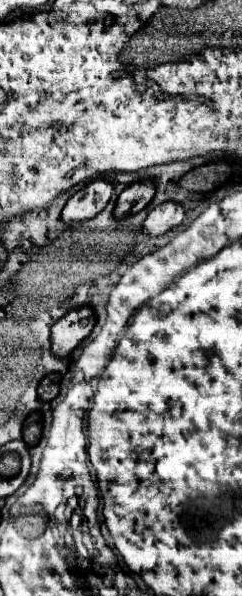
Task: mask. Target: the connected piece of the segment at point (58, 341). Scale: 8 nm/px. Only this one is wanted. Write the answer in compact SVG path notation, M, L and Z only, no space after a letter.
M90 305L68 311L52 327L52 351L56 357L66 357L82 339L86 339L96 325L96 313Z

